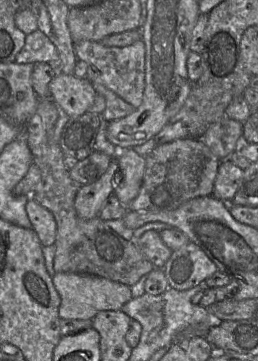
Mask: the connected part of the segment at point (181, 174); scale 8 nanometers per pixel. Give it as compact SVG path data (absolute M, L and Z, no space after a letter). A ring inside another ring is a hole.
M187 137L157 145L145 162L142 185L127 210L172 211L191 199L212 195L221 160L200 139Z

